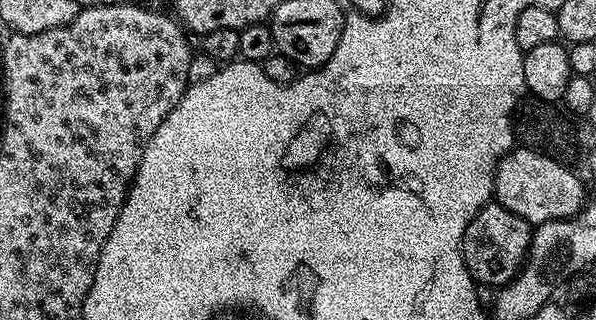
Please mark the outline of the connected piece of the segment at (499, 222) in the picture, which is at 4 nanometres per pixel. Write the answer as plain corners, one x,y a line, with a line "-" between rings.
491,201
481,207
462,238
462,256
475,284
500,288
511,283
526,261
531,234
531,224
525,223
520,217
501,207
497,201

